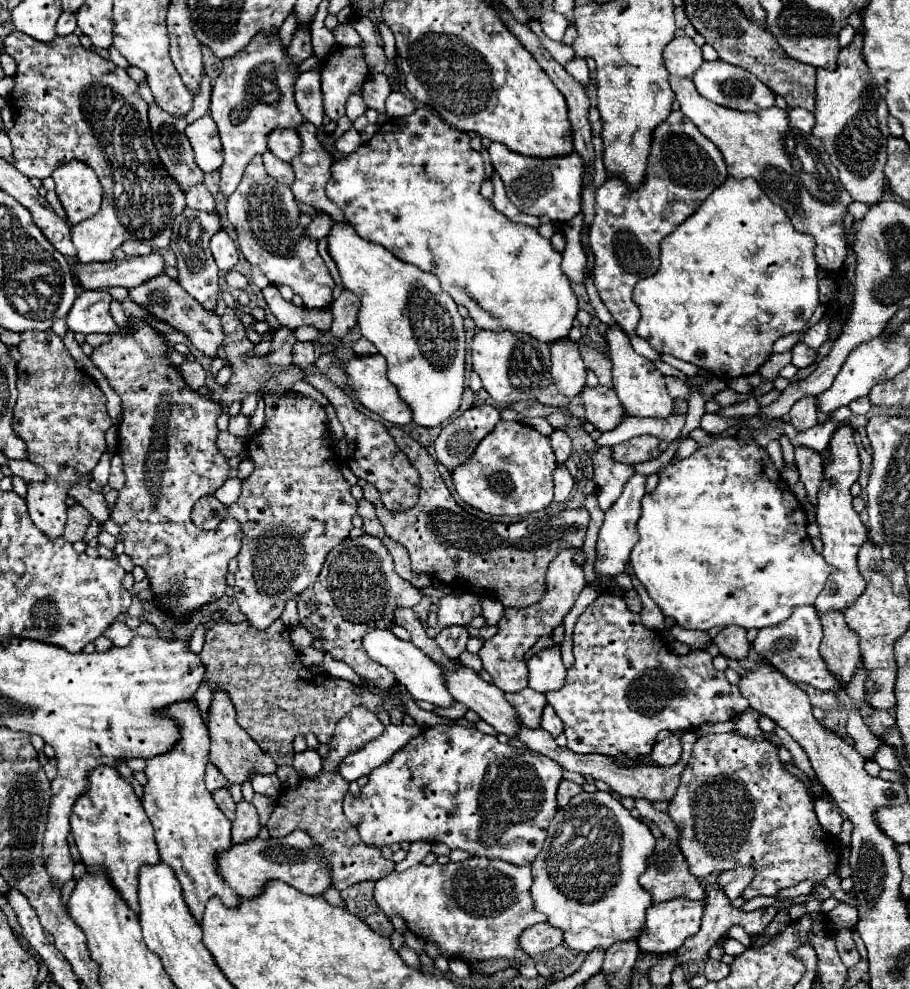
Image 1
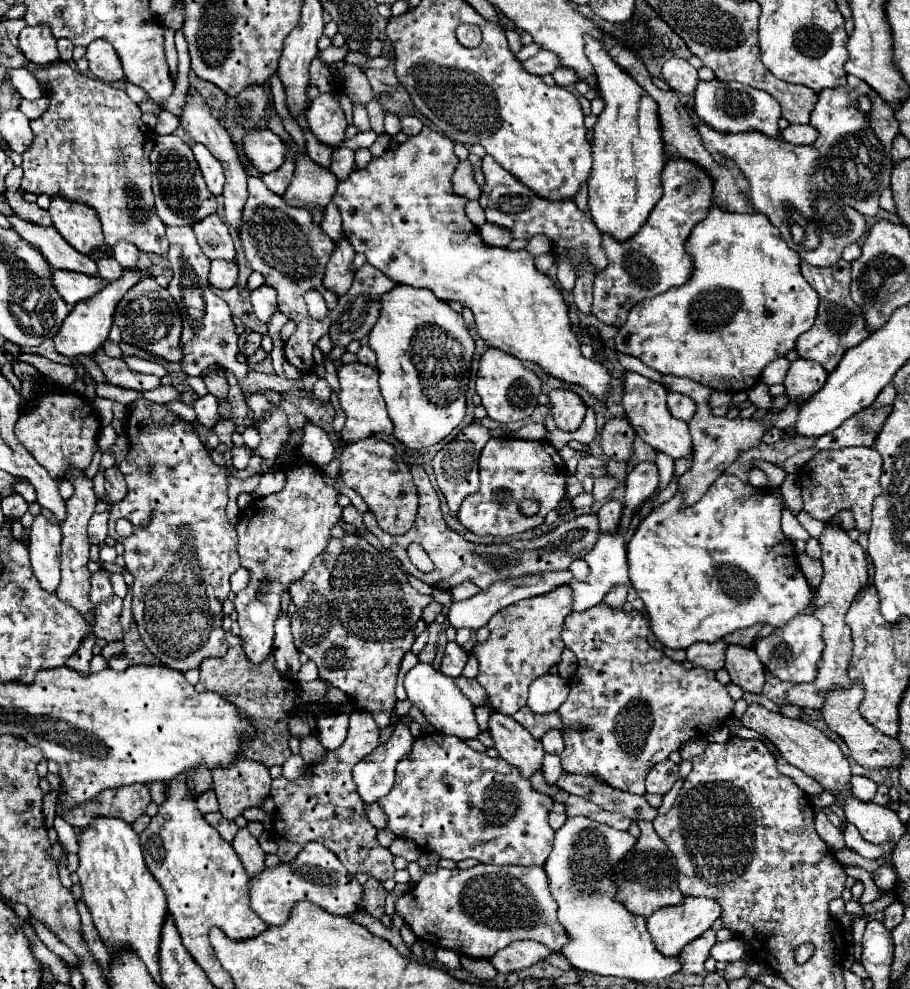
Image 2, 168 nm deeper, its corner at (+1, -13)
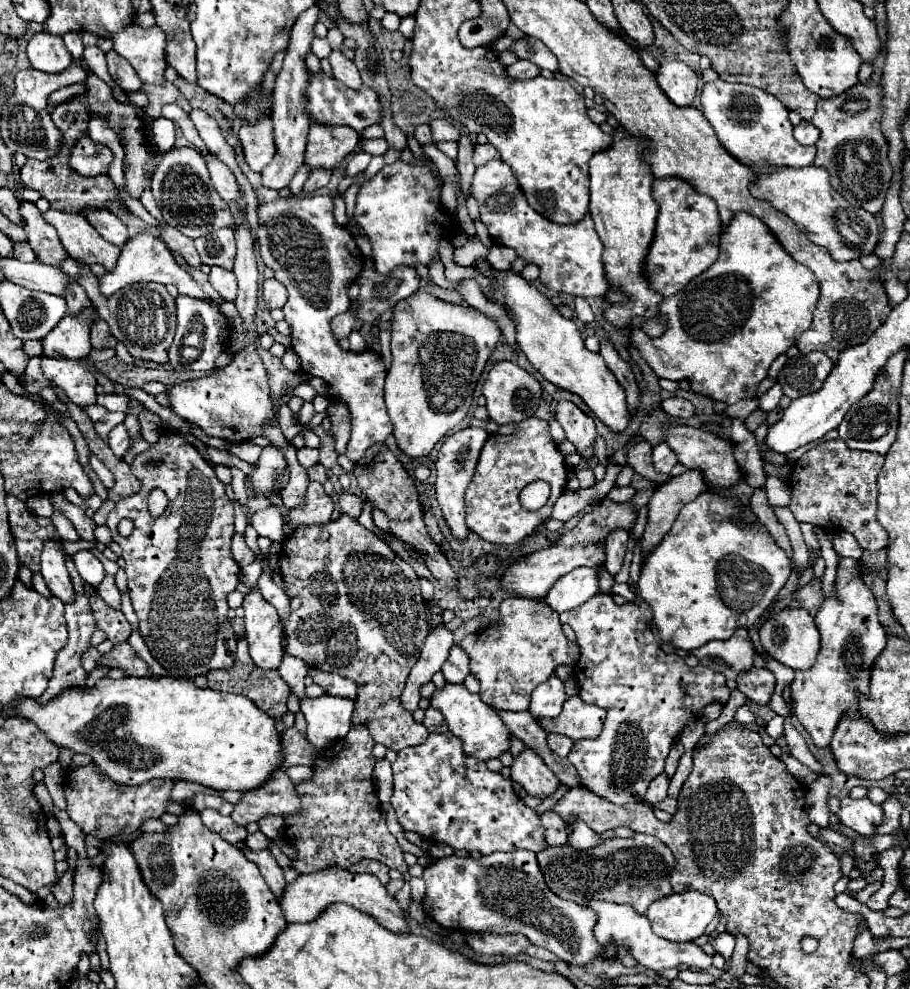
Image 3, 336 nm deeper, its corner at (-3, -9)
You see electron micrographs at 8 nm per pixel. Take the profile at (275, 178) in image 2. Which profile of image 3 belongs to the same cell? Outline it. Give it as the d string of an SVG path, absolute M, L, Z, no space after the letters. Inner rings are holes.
M313 5L307 11L303 11L303 15L299 15L299 19L295 21L293 29L291 29L291 39L289 39L289 49L287 49L287 57L283 61L283 69L277 75L275 81L275 105L273 105L273 137L275 137L275 157L271 159L271 163L261 171L261 185L267 189L283 189L289 185L289 181L293 179L293 175L297 173L297 169L303 165L305 159L305 143L307 143L307 133L309 133L309 117L303 113L303 101L305 101L305 89L309 83L309 73L305 67L303 57L311 51L311 41L315 37L313 33L313 25L317 23L319 17L319 7Z

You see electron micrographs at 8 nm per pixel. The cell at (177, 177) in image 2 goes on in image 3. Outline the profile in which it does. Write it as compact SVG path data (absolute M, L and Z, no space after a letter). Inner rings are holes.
M181 147L167 151L153 175L151 191L159 203L165 221L191 239L211 235L211 231L217 231L219 227L235 227L235 219L229 211L229 205L219 199L219 193L211 187L207 165L195 149Z

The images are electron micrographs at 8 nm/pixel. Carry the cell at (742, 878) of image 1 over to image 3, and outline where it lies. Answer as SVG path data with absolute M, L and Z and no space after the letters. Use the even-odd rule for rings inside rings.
M687 891L687 893L671 893L667 895L663 901L655 901L651 903L649 911L647 911L647 917L653 925L653 931L667 939L667 941L677 941L677 943L683 943L683 941L693 941L697 937L701 937L705 933L705 927L719 915L719 909L717 909L717 903L705 895L705 893L697 893L697 891Z

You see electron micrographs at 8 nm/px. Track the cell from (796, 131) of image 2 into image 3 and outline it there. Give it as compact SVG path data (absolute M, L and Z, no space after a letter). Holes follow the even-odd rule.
M801 121L801 123L795 127L795 139L797 139L801 145L815 145L815 141L819 139L819 129L813 127L809 121Z

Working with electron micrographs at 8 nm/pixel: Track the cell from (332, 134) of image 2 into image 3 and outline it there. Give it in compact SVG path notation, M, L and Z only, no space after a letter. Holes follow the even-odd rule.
M313 123L307 137L305 165L309 171L319 167L333 171L349 153L353 153L357 143L359 135L351 127L327 127Z

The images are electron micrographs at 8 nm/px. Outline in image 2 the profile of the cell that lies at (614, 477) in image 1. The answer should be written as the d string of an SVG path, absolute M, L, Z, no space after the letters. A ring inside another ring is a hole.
M609 499L597 513L601 531L615 531L621 519L621 511L623 511L623 505L617 499Z

